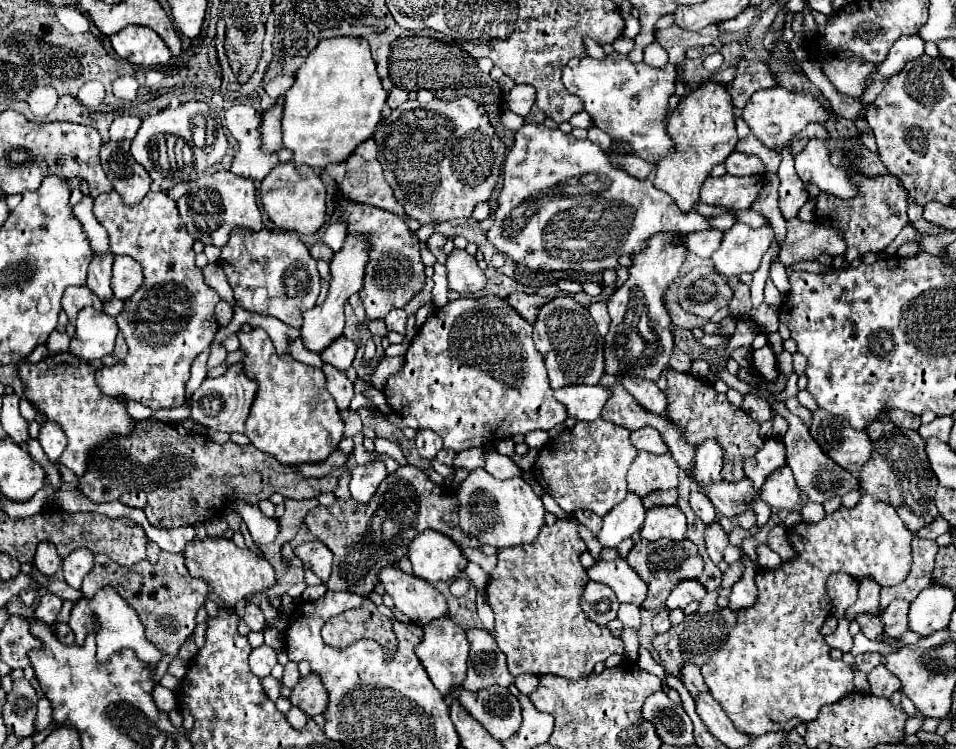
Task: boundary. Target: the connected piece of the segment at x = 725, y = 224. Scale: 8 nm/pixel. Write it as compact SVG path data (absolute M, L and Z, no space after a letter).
M728 211L728 213L724 213L724 215L718 215L716 219L712 219L712 227L718 227L720 231L726 231L728 227L732 227L734 223L736 223L736 213L734 211Z

